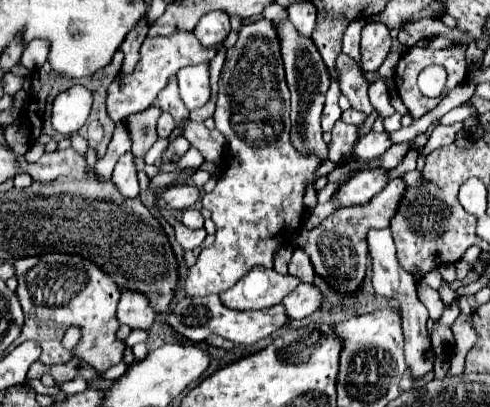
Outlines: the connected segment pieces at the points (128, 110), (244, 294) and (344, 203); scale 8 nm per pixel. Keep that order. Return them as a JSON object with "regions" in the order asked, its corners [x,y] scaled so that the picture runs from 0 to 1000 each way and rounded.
{"regions":[[[[353,81],[349,91],[316,91],[296,96],[284,130],[284,155],[276,160],[276,174],[231,199],[231,209],[218,219],[218,283],[243,302],[251,287],[263,287],[267,278],[284,278],[312,258],[324,224],[341,209],[341,194],[349,184],[361,184],[369,165],[402,160],[402,155],[427,155],[443,130],[443,115],[414,120],[394,81]]],[[[512,661],[496,686],[488,686],[471,710],[455,715],[447,735],[455,749],[480,764],[545,759],[573,744],[610,700],[610,686],[598,676],[569,676],[561,661]]],[[[765,415],[765,420],[737,420],[720,430],[704,455],[692,459],[680,499],[684,514],[696,509],[720,509],[720,504],[745,504],[773,474],[790,450],[790,415]]]]}

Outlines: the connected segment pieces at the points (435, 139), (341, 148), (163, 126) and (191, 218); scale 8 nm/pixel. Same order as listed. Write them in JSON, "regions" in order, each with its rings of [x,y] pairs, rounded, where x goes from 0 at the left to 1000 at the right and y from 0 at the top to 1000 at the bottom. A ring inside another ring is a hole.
{"regions":[[[[945,297],[924,302],[924,307],[896,307],[896,312],[888,312],[884,327],[876,332],[871,356],[863,361],[863,381],[880,376],[880,371],[892,366],[892,361],[904,361],[904,356],[924,351],[924,346],[929,346],[929,332],[933,332],[941,317],[945,317]]],[[[692,292],[680,312],[680,342],[671,351],[671,396],[696,400],[708,381],[720,376],[724,346],[729,346],[729,312],[708,307]]],[[[333,278],[320,300],[322,334],[343,339],[347,329],[353,327],[353,317],[357,317],[357,312],[361,312],[357,292],[353,292],[345,278]]],[[[386,509],[373,518],[373,533],[369,533],[369,548],[386,563],[410,563],[414,558],[414,528],[402,509]]]]}

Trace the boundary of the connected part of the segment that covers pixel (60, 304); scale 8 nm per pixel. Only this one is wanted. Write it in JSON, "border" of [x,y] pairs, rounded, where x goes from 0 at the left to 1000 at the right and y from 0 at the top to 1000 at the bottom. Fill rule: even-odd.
{"border":[[[112,622],[35,636],[31,661],[39,686],[35,730],[51,764],[51,803],[35,843],[47,843],[55,833],[76,838],[88,857],[80,877],[88,897],[129,897],[149,877],[161,877],[204,916],[212,916],[251,882],[255,848],[235,828],[243,808],[235,764],[247,710],[218,671],[194,656],[182,636]],[[141,803],[165,808],[165,833],[149,862],[137,862],[124,848],[129,818]]]}

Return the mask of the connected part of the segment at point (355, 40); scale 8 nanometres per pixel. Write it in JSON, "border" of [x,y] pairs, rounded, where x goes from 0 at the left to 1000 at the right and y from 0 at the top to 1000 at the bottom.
{"border":[[[720,52],[712,66],[708,66],[708,76],[704,76],[704,86],[700,86],[700,130],[708,130],[720,150],[729,150],[729,160],[737,160],[733,155],[733,86],[737,86],[737,66],[741,66],[745,57],[741,52]]]}

